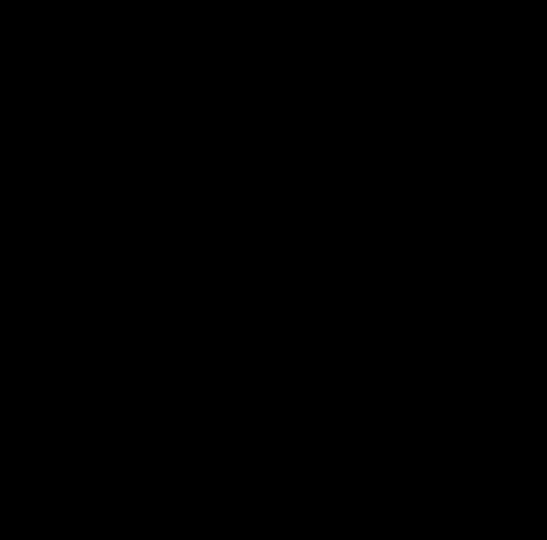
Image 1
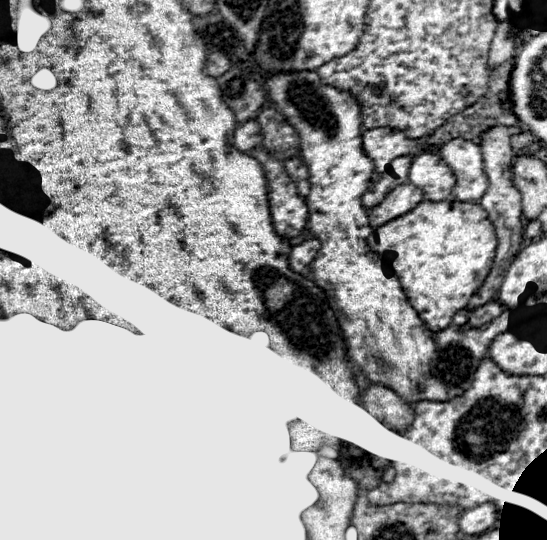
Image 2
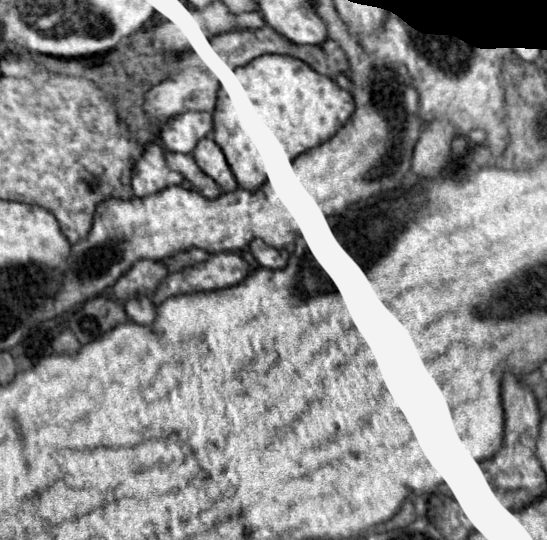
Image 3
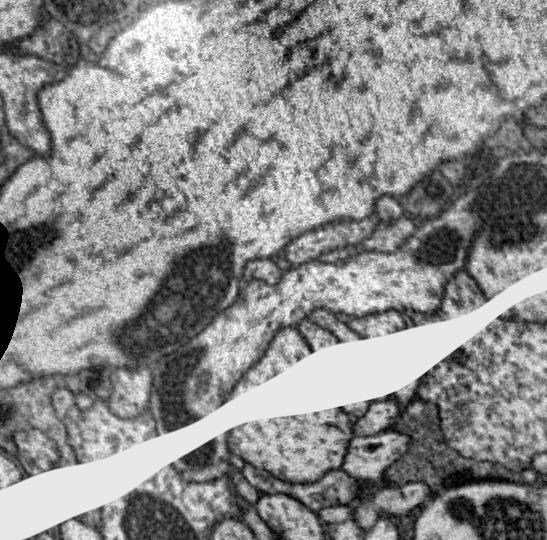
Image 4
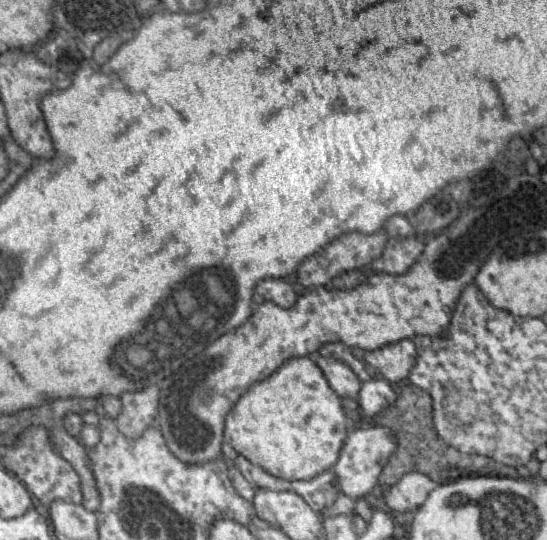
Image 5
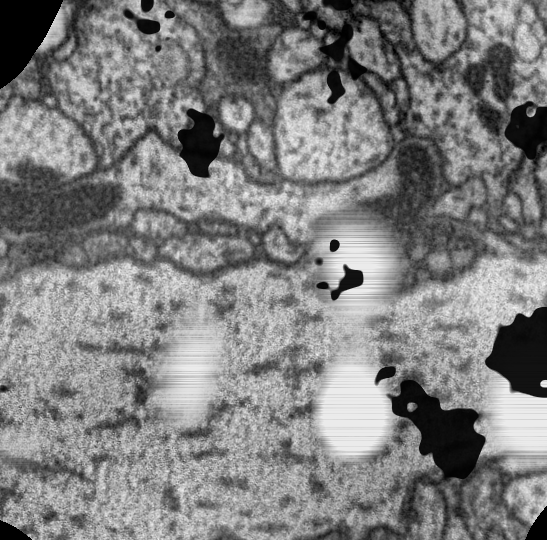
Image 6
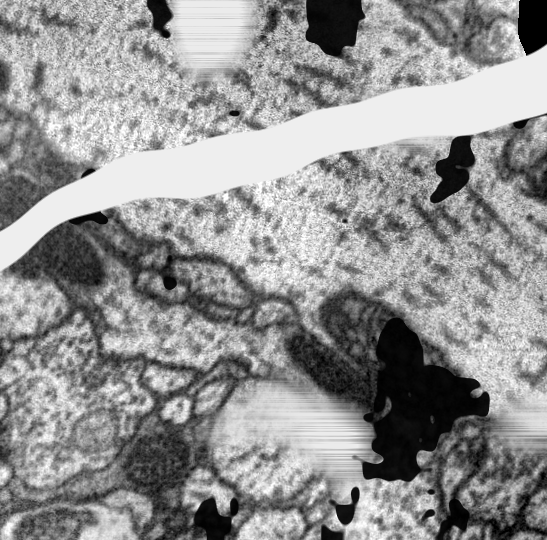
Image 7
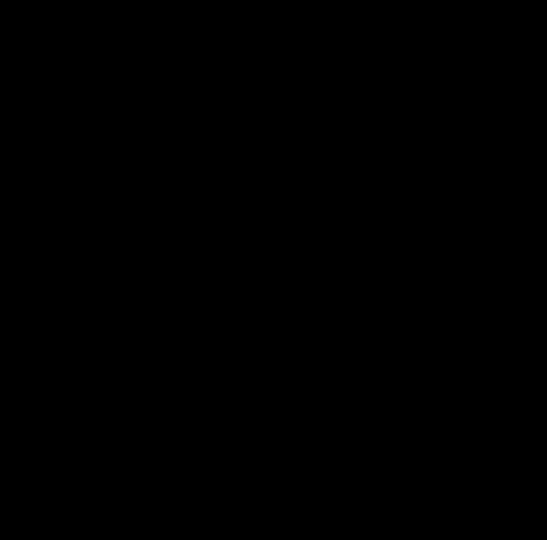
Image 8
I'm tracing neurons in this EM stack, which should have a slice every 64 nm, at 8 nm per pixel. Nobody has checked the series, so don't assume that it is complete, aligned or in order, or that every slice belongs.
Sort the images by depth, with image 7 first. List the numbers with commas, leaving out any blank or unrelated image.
7, 6, 5, 4, 3, 2

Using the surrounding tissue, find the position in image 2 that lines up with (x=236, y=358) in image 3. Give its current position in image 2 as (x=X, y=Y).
(x=197, y=220)

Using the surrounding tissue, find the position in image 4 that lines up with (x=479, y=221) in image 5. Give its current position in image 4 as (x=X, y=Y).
(x=471, y=206)

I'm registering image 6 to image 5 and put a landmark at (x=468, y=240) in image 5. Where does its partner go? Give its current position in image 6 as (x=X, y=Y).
(x=86, y=209)

